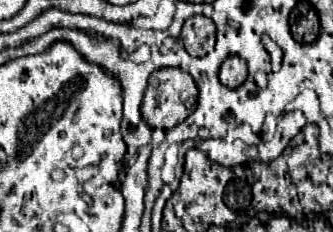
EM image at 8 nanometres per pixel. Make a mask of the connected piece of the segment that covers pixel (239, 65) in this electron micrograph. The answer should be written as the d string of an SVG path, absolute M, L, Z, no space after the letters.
M229 56L219 70L219 78L227 88L237 88L247 78L247 62L239 56Z

